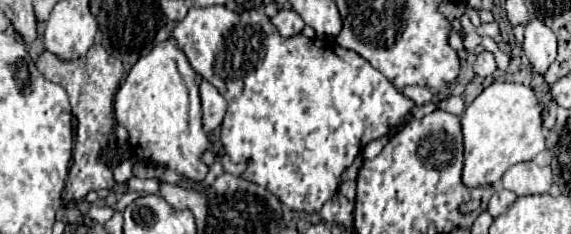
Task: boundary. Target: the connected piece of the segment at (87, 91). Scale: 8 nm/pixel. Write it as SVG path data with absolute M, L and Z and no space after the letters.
M93 45L87 51L87 55L73 61L61 61L49 51L43 51L41 57L35 61L35 65L37 63L47 63L47 73L42 73L43 76L53 83L59 83L67 91L73 117L77 119L75 143L73 143L73 165L69 169L69 179L65 183L67 199L79 201L89 191L111 189L115 185L112 169L105 164L99 164L99 157L115 127L113 99L121 85L123 63L119 59L113 59L113 55L109 55L101 45Z

